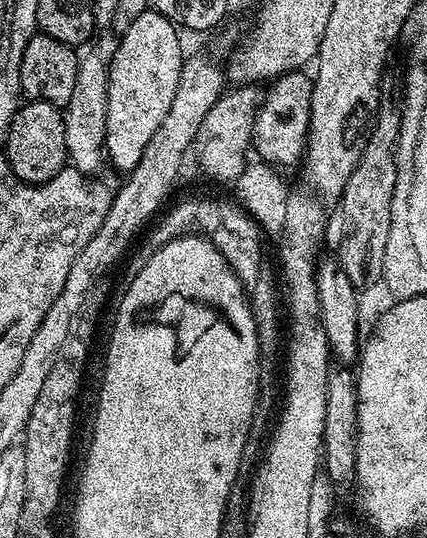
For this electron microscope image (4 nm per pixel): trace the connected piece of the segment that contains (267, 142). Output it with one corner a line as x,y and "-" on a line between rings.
292,70
279,74
269,86
270,91
265,91
254,120
253,153
258,153
263,163
274,168
297,167
306,153
306,134
310,130
310,100
314,87
311,75

